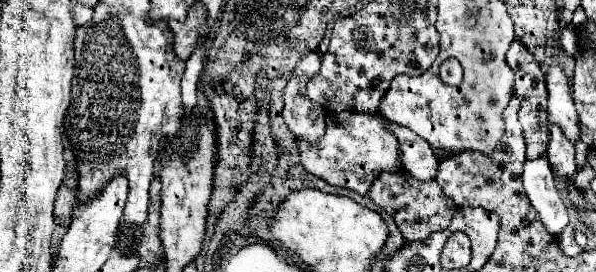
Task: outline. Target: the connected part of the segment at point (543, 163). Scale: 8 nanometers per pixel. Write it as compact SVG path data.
M546 157L524 163L524 189L530 199L530 205L536 209L538 219L550 235L560 235L568 225L566 205L556 189L554 175Z

